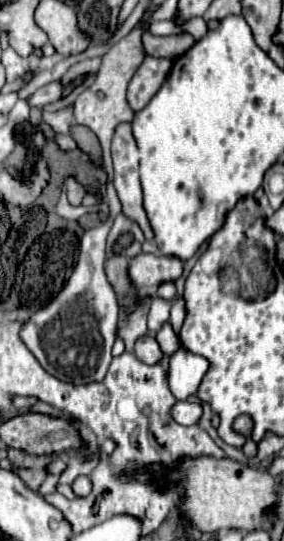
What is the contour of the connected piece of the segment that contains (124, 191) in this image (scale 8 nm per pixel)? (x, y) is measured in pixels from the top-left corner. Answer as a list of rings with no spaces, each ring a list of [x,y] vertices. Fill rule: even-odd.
[[[120,123],[112,139],[114,161],[114,187],[122,203],[122,213],[138,223],[148,241],[154,239],[150,221],[142,207],[142,185],[138,175],[138,145],[132,135],[132,123]]]

